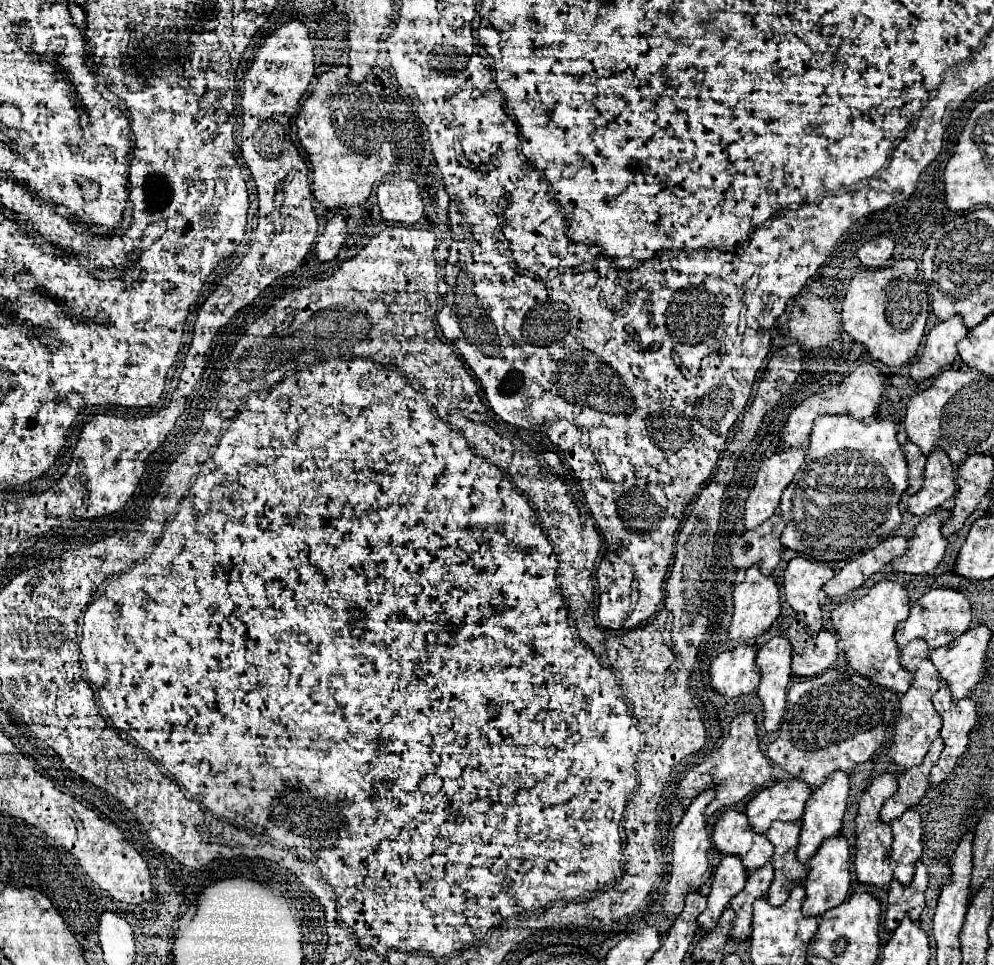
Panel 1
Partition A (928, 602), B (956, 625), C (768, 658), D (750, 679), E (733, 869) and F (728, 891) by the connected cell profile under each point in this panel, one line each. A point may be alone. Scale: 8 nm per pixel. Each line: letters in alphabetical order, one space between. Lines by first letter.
A B
C
D
E F

